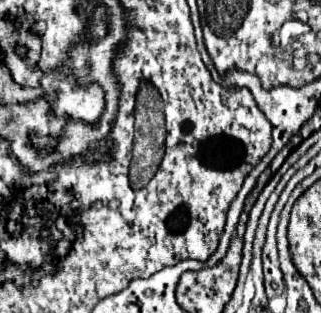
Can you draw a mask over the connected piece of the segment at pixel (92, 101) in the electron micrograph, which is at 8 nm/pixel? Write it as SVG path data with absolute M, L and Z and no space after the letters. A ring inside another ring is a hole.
M43 78L39 88L41 94L33 96L29 102L35 102L41 96L47 98L53 116L67 116L73 120L81 120L85 124L97 124L105 110L105 100L103 100L105 94L97 82L91 82L87 86L77 84L75 94L67 94L73 88L71 78L67 78L67 82Z

